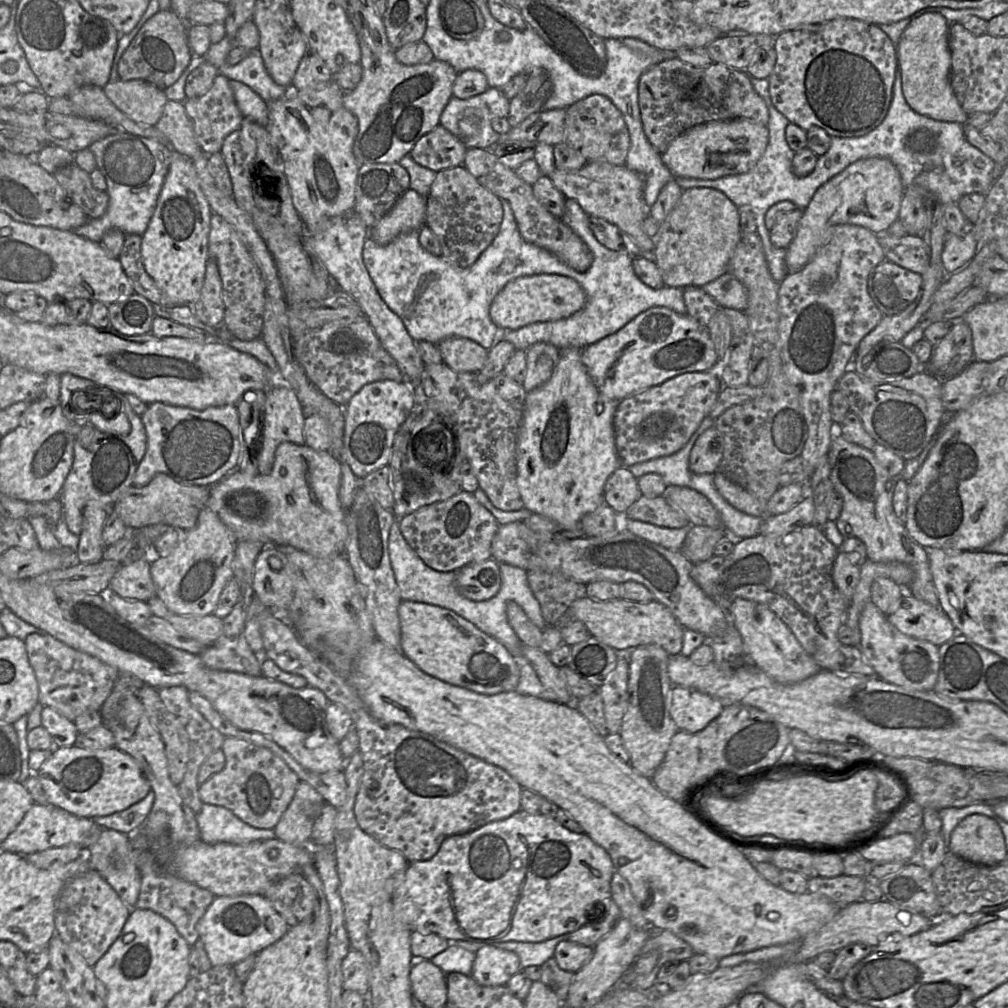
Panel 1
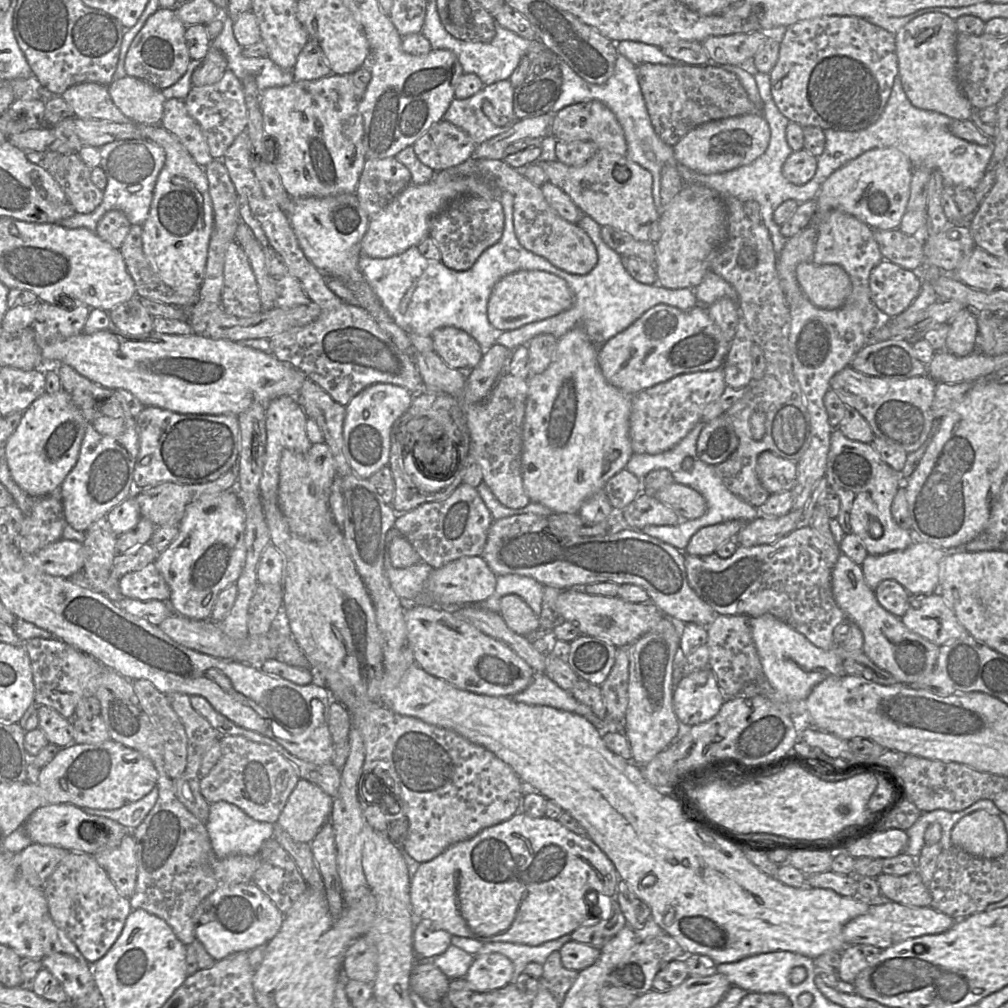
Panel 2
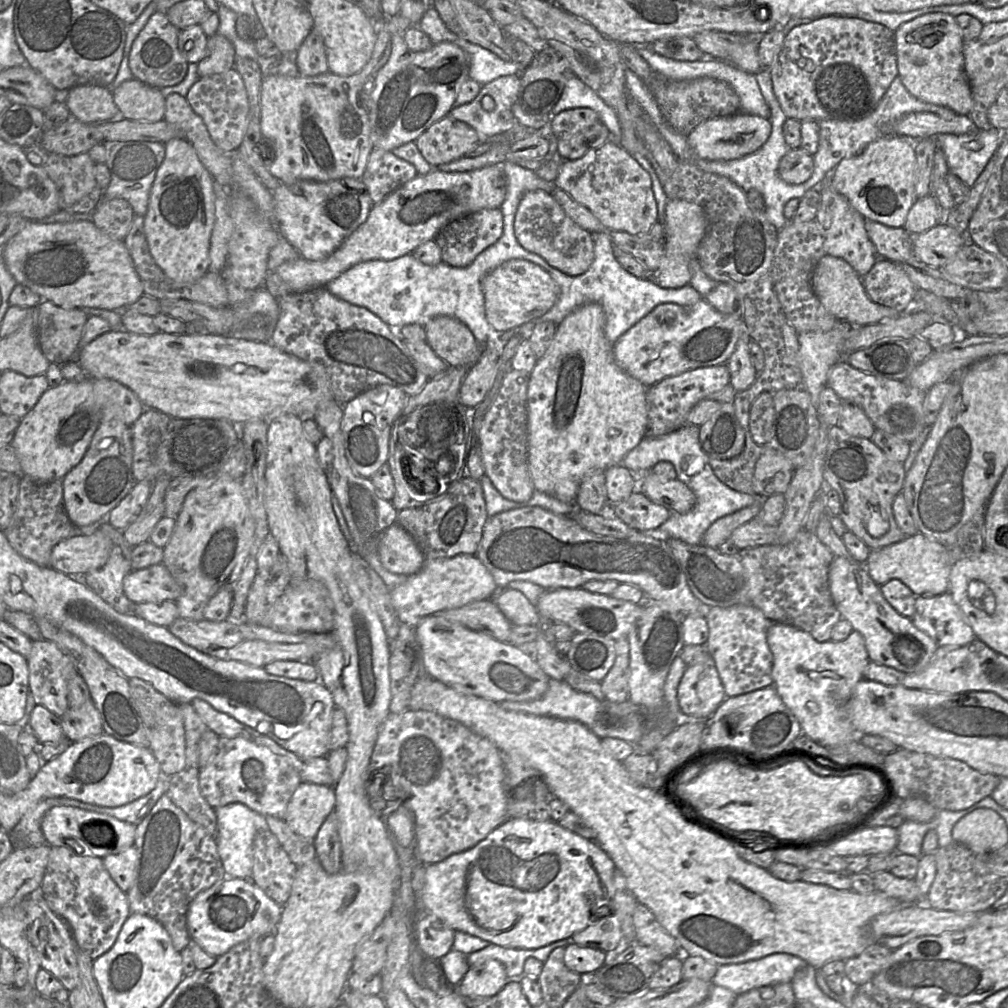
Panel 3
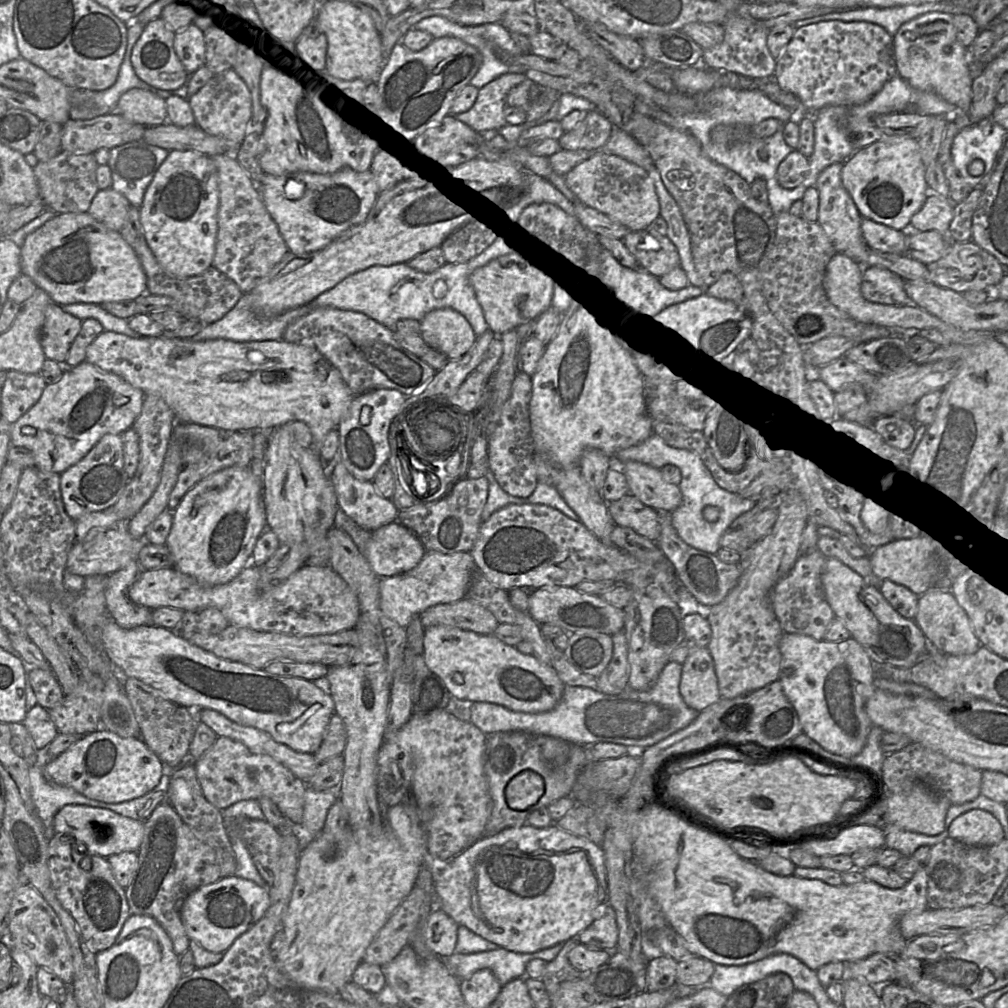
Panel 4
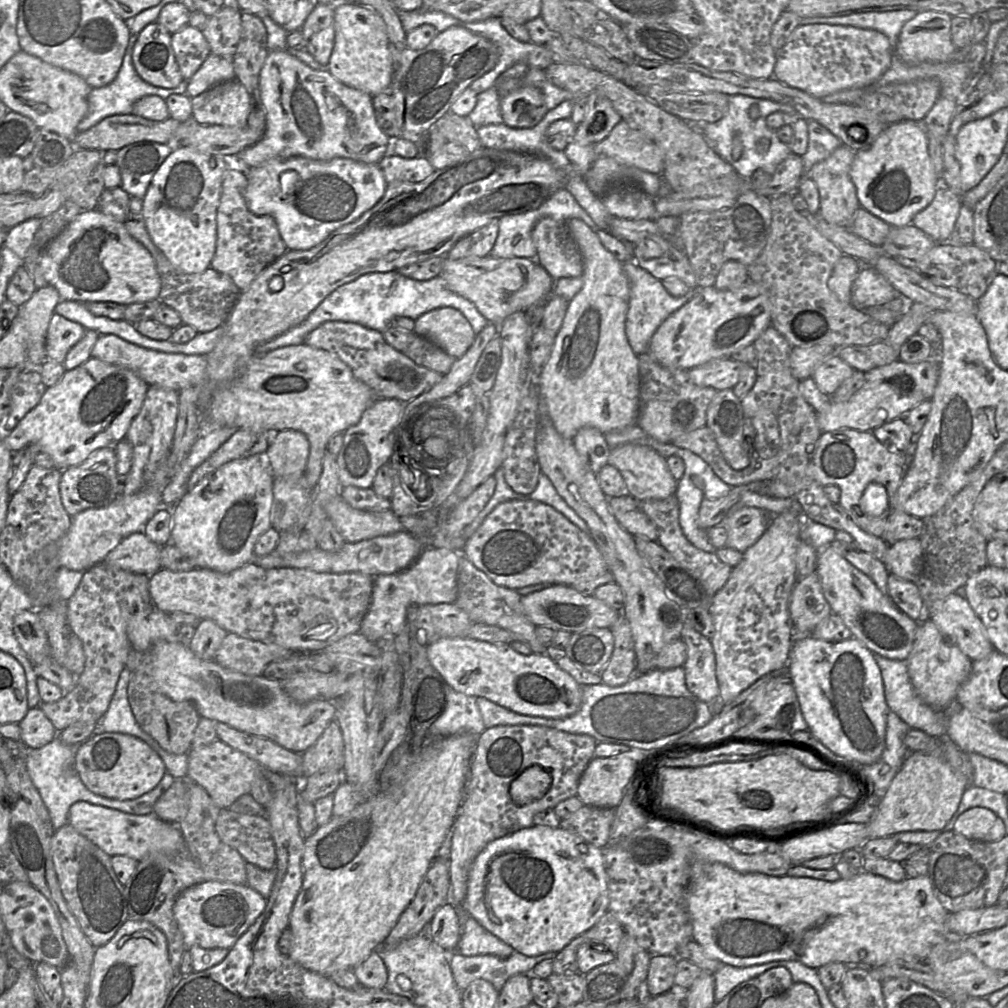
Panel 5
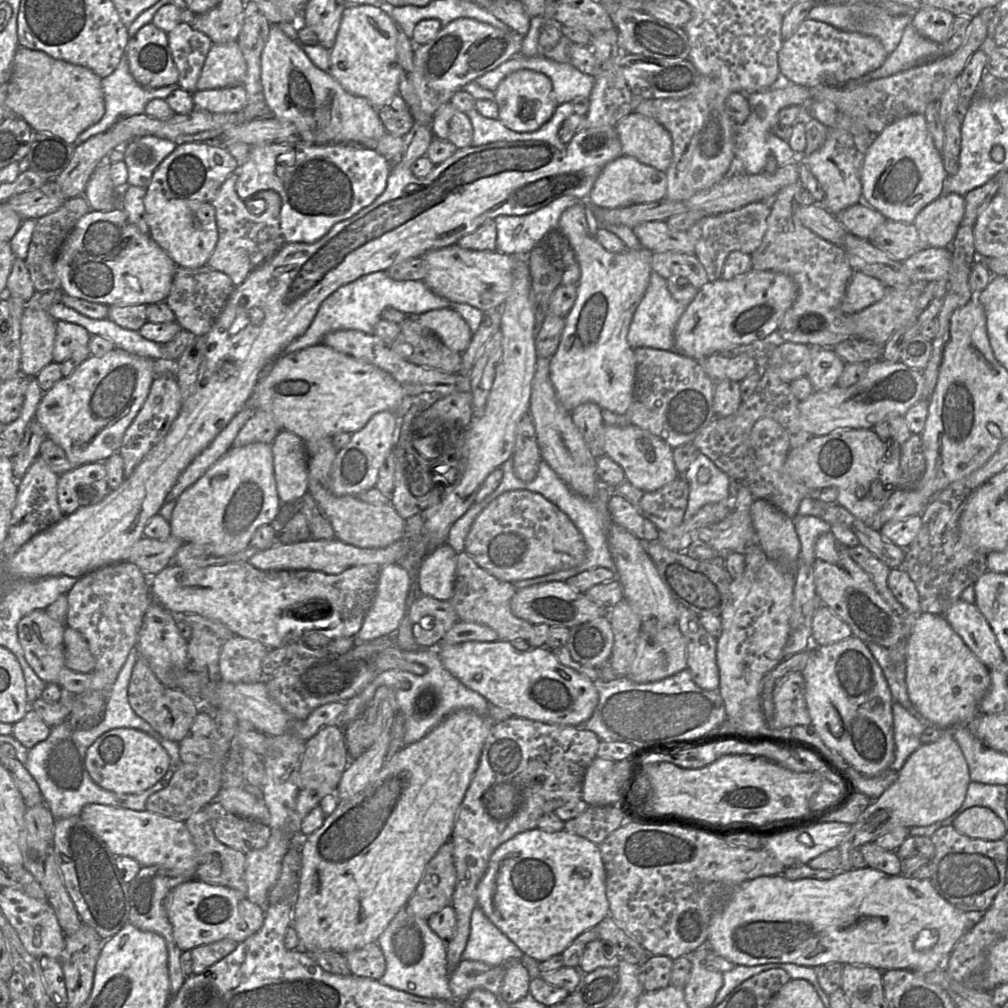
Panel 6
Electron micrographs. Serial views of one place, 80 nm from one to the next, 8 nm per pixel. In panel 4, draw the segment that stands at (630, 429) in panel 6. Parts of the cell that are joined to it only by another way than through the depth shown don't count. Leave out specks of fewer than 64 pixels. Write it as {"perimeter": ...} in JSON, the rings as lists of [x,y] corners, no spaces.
{"perimeter":[[[628,461],[619,467],[626,476],[629,493],[646,506],[673,512],[681,504],[679,486],[668,482],[660,469],[637,461]]]}

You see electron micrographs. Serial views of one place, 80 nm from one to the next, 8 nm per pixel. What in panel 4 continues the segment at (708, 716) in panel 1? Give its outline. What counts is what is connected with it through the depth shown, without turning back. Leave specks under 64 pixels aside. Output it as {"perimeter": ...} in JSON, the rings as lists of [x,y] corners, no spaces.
{"perimeter":[[[690,644],[689,655],[682,666],[679,690],[686,705],[697,712],[721,699],[713,658],[707,647]]]}

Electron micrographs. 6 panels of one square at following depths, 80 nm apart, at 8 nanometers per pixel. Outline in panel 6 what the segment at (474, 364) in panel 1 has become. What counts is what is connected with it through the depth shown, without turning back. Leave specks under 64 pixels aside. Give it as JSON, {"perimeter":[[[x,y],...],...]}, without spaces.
{"perimeter":[[[441,308],[418,315],[419,323],[433,331],[452,351],[462,354],[473,333],[463,317],[453,309]]]}

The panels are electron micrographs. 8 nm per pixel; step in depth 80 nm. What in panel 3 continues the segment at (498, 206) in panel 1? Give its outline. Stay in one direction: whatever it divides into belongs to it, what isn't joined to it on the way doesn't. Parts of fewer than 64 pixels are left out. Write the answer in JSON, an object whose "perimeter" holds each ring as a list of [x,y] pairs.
{"perimeter":[[[500,208],[483,209],[444,226],[434,238],[445,264],[453,267],[468,266],[482,251],[495,243],[503,232],[503,215]]]}

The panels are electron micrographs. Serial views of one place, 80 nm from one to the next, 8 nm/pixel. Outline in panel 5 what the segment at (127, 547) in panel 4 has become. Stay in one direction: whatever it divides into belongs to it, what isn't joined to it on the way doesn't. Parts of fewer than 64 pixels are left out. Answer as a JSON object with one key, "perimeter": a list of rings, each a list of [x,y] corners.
{"perimeter":[[[143,532],[133,533],[123,539],[102,564],[149,577],[161,569],[160,550]]]}

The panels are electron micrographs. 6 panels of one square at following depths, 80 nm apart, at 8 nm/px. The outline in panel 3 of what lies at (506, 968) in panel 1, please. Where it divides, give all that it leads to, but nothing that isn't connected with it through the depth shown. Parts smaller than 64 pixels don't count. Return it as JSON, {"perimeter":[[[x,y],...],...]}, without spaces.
{"perimeter":[[[488,960],[470,967],[456,987],[463,998],[488,998],[497,994],[508,982],[504,965],[497,960]]]}

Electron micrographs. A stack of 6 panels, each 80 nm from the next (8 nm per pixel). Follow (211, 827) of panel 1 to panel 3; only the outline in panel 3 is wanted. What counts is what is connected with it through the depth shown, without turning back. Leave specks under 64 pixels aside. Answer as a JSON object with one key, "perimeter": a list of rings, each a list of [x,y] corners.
{"perimeter":[[[240,802],[229,803],[214,809],[217,818],[215,833],[217,849],[227,877],[251,880],[253,840],[259,831],[269,829],[266,817]]]}

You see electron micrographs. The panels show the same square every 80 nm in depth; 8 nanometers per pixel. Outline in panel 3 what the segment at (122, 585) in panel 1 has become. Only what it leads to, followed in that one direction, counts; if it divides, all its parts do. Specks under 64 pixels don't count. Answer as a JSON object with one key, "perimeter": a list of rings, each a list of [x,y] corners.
{"perimeter":[[[163,564],[130,572],[123,580],[126,597],[135,604],[175,602],[182,593],[180,584]]]}

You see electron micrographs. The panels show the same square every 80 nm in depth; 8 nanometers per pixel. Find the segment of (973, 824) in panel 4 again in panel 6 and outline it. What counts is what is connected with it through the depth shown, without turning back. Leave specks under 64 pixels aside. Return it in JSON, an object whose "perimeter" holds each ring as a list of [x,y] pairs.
{"perimeter":[[[973,806],[963,811],[953,826],[963,835],[987,841],[1001,840],[1007,833],[1001,818],[990,808],[982,806]]]}

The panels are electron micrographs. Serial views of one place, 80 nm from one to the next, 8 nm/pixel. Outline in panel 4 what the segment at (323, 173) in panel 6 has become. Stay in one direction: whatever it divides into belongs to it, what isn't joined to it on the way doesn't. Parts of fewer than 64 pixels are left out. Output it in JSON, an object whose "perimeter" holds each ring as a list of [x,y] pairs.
{"perimeter":[[[349,167],[331,174],[303,171],[282,176],[266,174],[256,183],[289,252],[296,255],[319,251],[350,227],[362,223],[379,196],[370,170],[357,172]]]}

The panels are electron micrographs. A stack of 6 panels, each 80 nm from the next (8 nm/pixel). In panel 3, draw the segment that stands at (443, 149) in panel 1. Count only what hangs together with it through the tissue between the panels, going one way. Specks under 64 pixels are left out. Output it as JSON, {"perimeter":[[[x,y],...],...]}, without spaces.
{"perimeter":[[[451,116],[433,123],[415,141],[424,159],[433,166],[458,160],[483,138],[469,125]]]}

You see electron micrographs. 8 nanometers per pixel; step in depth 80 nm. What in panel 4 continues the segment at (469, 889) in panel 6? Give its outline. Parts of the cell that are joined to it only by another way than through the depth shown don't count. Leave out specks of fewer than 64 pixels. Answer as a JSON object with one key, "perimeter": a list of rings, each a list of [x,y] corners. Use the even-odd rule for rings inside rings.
{"perimeter":[[[521,731],[494,732],[486,735],[484,772],[493,808],[483,837],[497,834],[506,828],[525,825],[531,812],[548,807],[560,798],[571,796],[579,773],[590,763],[591,746],[575,745],[553,736],[531,735]],[[525,770],[534,771],[542,776],[545,791],[536,804],[525,810],[516,810],[508,805],[505,789],[516,775]]]}

